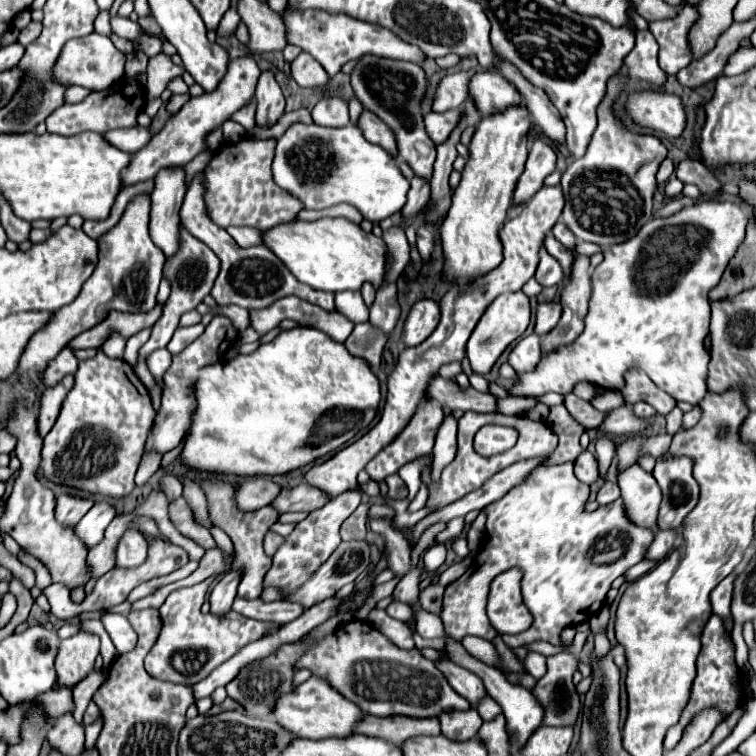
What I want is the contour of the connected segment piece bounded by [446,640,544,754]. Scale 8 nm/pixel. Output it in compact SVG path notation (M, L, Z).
M448 640L446 652L452 656L452 662L456 662L456 664L468 668L470 672L478 674L478 676L482 678L484 686L486 686L486 692L488 692L488 694L502 706L502 714L506 716L506 728L508 728L508 738L510 738L512 754L516 754L516 752L528 742L530 734L534 734L534 730L542 726L542 716L544 716L544 712L542 712L542 706L538 704L538 700L536 700L526 688L510 684L510 682L506 680L506 676L504 676L500 670L490 668L490 666L482 664L480 660L476 660L474 656L470 656L470 654L464 650L462 644L458 644L458 642L454 642L454 640Z

